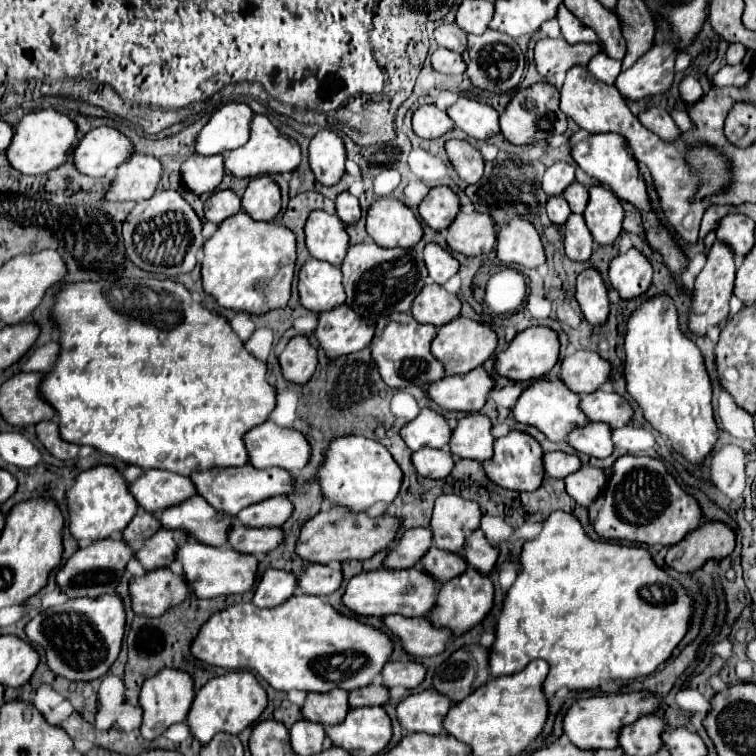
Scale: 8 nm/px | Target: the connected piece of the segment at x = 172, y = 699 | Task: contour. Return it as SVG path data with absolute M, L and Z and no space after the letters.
M163 670L153 678L147 678L141 694L139 694L139 704L143 708L143 724L141 724L141 736L145 740L155 740L161 736L169 726L183 722L187 718L187 712L191 708L191 700L195 698L195 690L191 684L191 676L179 670Z

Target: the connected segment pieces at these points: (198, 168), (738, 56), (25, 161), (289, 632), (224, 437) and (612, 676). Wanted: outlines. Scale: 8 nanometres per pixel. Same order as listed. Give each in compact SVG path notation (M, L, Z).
M193 154L181 164L181 180L193 194L213 192L219 186L223 174L225 170L221 156Z
M731 43L726 52L726 61L729 65L740 64L747 52L747 48L741 43Z
M47 108L29 112L19 120L5 156L11 168L19 170L21 174L47 174L67 160L67 154L75 148L77 142L77 126L67 116L55 112L53 108Z
M295 594L285 604L275 608L257 608L255 604L233 604L217 614L213 614L199 630L197 638L191 642L191 654L211 666L225 670L249 670L259 674L275 690L289 692L293 688L305 692L329 692L333 688L343 688L351 692L353 688L363 688L371 684L381 668L389 662L393 644L391 638L371 626L357 622L331 608L325 598Z
M117 278L117 280L95 280L95 282L71 282L61 284L55 294L55 302L49 314L51 322L59 330L59 356L51 370L43 376L39 384L39 396L55 408L59 416L59 436L65 442L73 442L79 446L93 446L105 454L111 454L127 464L135 464L143 470L159 468L169 472L179 472L189 476L197 470L207 468L227 468L227 466L243 466L247 464L247 450L243 444L243 436L247 430L259 426L267 420L269 412L275 408L275 388L267 384L267 366L251 356L239 336L231 330L229 322L221 316L213 316L207 308L191 298L191 292L171 280L171 278Z
M553 512L549 514L547 520L543 520L543 528L539 532L539 536L535 536L533 540L527 540L523 544L523 550L521 550L521 556L519 556L519 562L521 562L521 572L515 580L515 584L507 590L507 598L503 602L503 608L501 608L501 614L497 618L497 628L495 628L495 642L491 646L491 652L489 652L489 672L493 678L499 678L499 676L509 676L509 674L517 674L521 672L531 660L535 658L543 658L549 662L549 674L543 682L543 694L545 696L553 696L559 688L569 688L569 690L595 690L599 688L601 680L635 680L635 678L641 678L641 676L647 676L651 674L659 664L663 664L673 648L681 642L681 638L685 636L687 628L689 628L689 616L691 616L691 598L687 594L687 590L677 582L673 580L665 570L657 568L655 562L649 558L649 552L643 550L643 548L635 548L635 546L621 546L621 544L611 544L611 542L595 542L591 540L577 518L573 518L571 514L567 512Z

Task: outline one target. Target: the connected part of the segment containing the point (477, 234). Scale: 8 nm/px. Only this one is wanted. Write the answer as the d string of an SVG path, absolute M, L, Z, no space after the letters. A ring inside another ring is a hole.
M459 212L447 228L447 246L465 256L479 256L495 248L495 222L489 214Z

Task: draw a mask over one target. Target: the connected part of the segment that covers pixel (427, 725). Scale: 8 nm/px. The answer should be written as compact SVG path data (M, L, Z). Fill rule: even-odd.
M423 690L407 696L397 706L397 720L405 732L439 734L443 730L443 716L451 702L435 690Z

